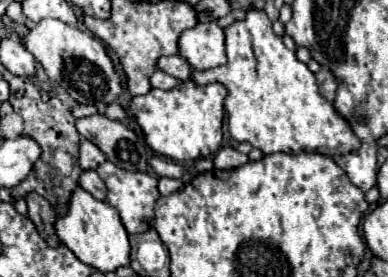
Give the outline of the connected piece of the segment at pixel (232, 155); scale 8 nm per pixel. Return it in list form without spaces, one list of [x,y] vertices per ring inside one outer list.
[[[232,146],[220,148],[216,152],[216,156],[214,156],[214,168],[218,168],[218,170],[232,170],[232,168],[238,168],[238,166],[242,166],[246,162],[248,162],[248,156],[238,152]]]

